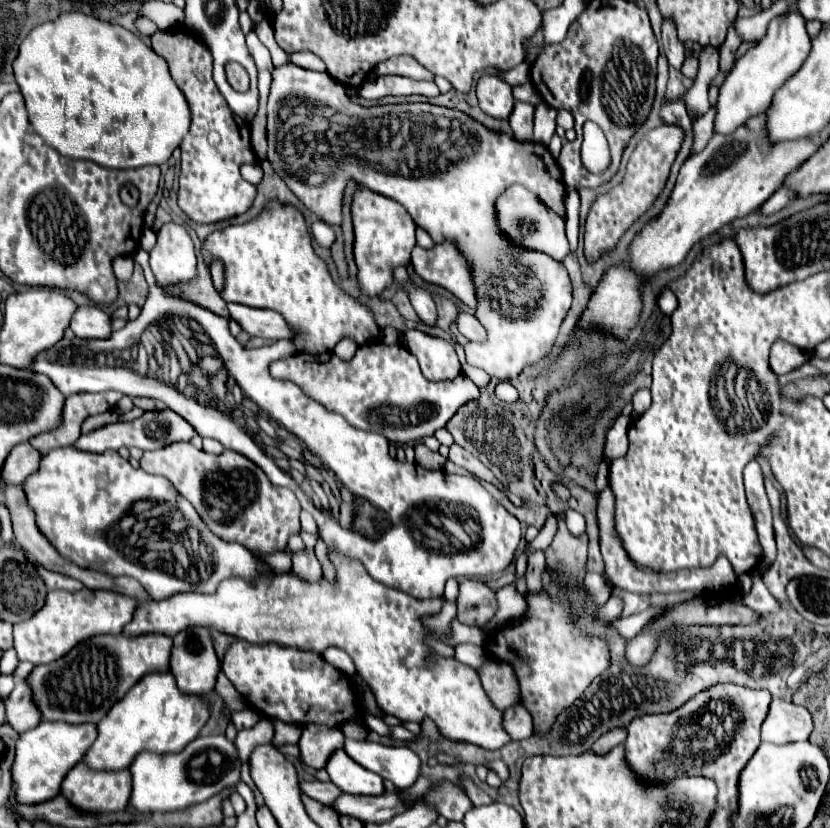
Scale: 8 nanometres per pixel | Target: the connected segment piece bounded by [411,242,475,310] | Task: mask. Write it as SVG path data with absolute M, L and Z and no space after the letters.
M451 242L437 244L433 250L413 248L411 264L425 282L443 286L463 304L475 310L475 288L471 284L469 264L463 260L463 256L459 256Z

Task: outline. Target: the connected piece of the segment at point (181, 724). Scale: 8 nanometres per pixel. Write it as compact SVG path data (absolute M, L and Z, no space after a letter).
M171 672L147 674L97 724L97 740L81 762L91 770L125 770L133 758L145 750L153 754L177 754L197 738L207 718L207 704L201 702L199 696L183 696Z

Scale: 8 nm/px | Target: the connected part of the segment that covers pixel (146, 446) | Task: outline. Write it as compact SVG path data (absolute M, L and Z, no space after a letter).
M165 408L165 410L145 412L143 416L131 420L131 422L115 422L115 424L107 424L103 428L97 428L97 430L81 436L73 446L87 450L87 452L119 450L121 446L125 446L125 448L137 446L141 450L157 450L157 448L163 448L171 442L191 442L191 438L195 438L195 436L199 436L199 434L195 432L195 428L191 428L191 424L187 424L187 420L183 420L179 414Z

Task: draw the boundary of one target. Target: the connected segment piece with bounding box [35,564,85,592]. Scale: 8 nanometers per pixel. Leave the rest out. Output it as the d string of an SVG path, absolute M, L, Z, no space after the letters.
M35 564L35 568L37 568L39 576L43 578L43 582L45 582L45 586L47 586L49 590L79 592L79 590L85 588L83 582L77 582L77 580L73 580L73 578L69 578L69 576L63 576L63 574L59 574L59 572L51 572L51 570L47 570L47 568L41 568L39 564Z

